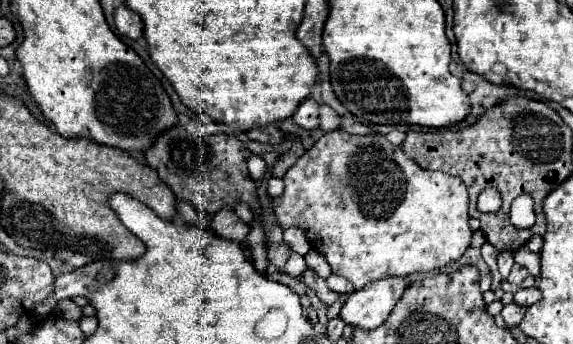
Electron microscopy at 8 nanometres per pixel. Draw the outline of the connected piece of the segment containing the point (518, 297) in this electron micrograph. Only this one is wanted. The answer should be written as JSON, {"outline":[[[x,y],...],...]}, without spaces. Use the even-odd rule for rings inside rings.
{"outline":[[[538,287],[520,289],[520,291],[514,295],[514,301],[516,301],[518,305],[532,305],[532,303],[540,301],[540,289],[538,289]]]}

